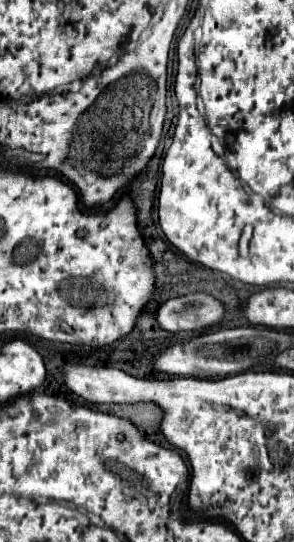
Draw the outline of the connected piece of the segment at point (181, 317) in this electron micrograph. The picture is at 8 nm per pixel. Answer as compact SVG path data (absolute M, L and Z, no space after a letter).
M188 294L164 302L156 312L158 328L166 332L200 330L218 322L224 314L222 302L208 294Z

